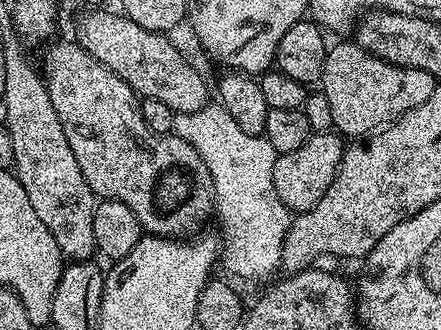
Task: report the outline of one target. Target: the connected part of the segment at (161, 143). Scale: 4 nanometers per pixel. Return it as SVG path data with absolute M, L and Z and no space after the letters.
M71 39L59 40L47 45L48 53L44 56L44 68L48 71L46 85L70 149L95 195L105 200L120 200L130 206L130 210L134 210L134 218L138 218L147 235L188 238L199 233L208 215L213 215L216 191L210 170L206 170L206 162L202 162L198 150L178 135L157 136L151 132L142 118L136 91L122 82L118 74L102 66L98 58L86 54L80 44Z

